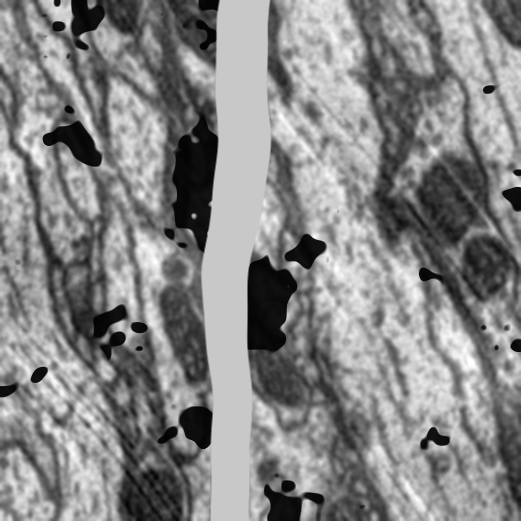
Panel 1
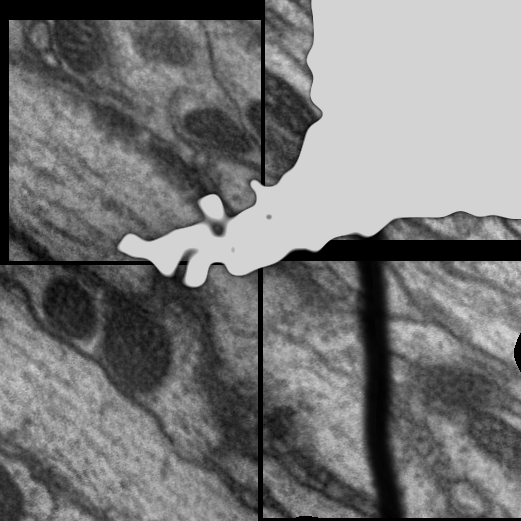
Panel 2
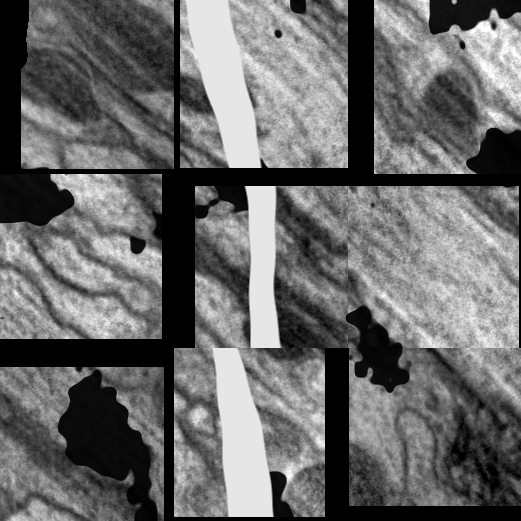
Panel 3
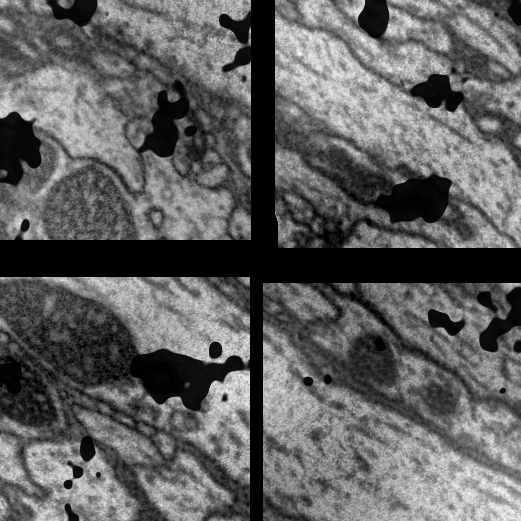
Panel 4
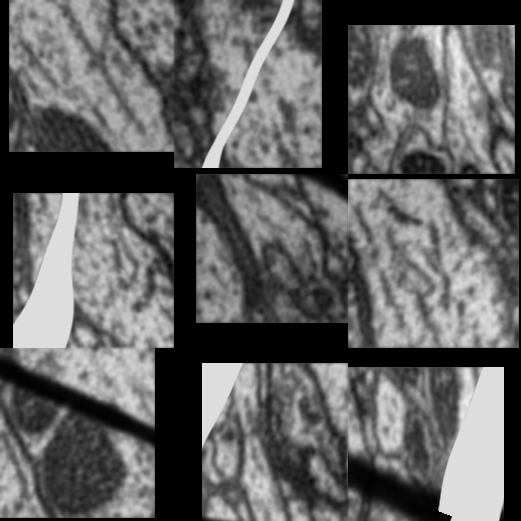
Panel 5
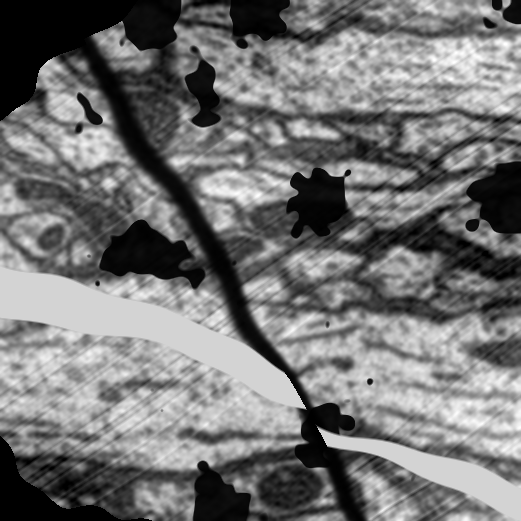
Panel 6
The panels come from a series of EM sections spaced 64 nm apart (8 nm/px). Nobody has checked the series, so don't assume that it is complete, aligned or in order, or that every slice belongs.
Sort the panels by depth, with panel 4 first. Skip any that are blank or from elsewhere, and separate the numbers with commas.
4, 3, 6, 1, 2, 5

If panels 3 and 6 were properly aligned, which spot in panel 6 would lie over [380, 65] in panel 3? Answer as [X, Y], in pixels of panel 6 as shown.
[417, 487]

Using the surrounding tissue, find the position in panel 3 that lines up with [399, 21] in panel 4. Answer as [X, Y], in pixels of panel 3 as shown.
[101, 275]

